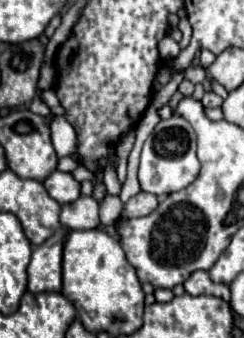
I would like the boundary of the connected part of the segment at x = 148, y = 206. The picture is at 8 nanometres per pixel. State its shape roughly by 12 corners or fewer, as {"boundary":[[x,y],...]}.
{"boundary":[[140,191],[124,205],[126,217],[144,217],[158,207],[158,197]]}

